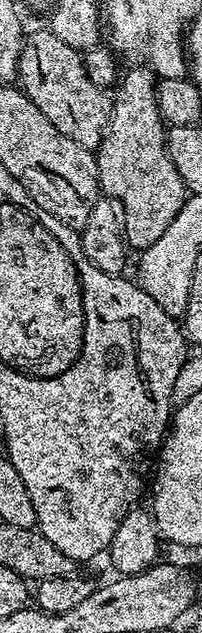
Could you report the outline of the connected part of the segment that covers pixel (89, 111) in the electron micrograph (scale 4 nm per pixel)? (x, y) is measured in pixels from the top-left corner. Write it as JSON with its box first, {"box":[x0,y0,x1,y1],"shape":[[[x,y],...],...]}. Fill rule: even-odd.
{"box":[17,28,113,150],"shape":[[[50,28],[28,32],[20,51],[17,81],[28,99],[37,103],[41,115],[45,115],[58,131],[81,147],[98,150],[111,119],[113,101],[103,87],[95,86],[89,79],[80,50],[69,47],[69,43]]]}

